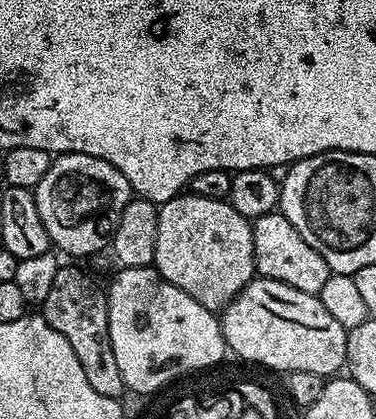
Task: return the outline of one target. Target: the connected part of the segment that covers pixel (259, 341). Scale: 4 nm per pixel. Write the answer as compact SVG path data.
M252 279L222 308L221 326L223 340L232 352L282 373L304 371L331 377L342 372L347 362L347 331L321 305L319 296L301 293L281 281Z

